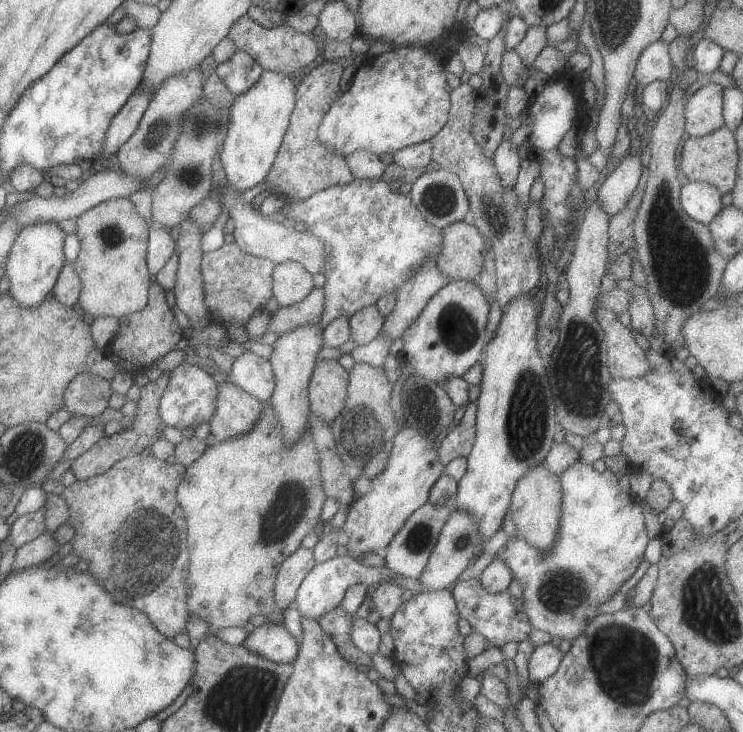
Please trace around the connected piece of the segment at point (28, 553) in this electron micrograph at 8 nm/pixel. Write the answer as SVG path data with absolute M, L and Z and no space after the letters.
M46 532L38 535L38 538L18 546L12 568L26 570L26 568L32 568L32 566L52 558L61 547L61 544L55 540L54 534L54 532L52 534Z

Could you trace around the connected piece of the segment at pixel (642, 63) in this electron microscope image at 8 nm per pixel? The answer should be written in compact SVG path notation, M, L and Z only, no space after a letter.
M659 39L644 49L634 71L637 84L645 87L654 80L672 81L675 67L670 58L670 46Z

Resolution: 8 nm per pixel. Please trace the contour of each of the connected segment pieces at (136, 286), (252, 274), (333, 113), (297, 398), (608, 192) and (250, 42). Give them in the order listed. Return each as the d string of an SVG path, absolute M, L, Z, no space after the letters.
M128 197L105 200L93 206L78 216L76 224L81 248L78 258L72 264L82 286L79 298L80 306L95 318L114 316L114 318L120 319L121 316L140 312L148 304L149 290L153 283L150 281L151 272L147 265L149 232L153 227L148 226Z
M232 239L218 250L203 253L201 271L204 279L205 303L210 313L219 311L222 324L230 322L236 326L245 326L273 297L274 268L275 264L271 260L242 252Z
M395 46L390 52L367 59L356 69L348 92L343 92L324 114L318 126L318 140L324 148L340 152L344 157L356 150L366 150L381 157L404 147L429 141L446 126L450 118L450 92L452 88L447 82L445 65L430 46Z
M320 322L316 324L302 324L294 330L281 334L280 338L272 344L273 351L270 355L273 372L275 374L275 390L269 398L274 408L274 414L282 426L282 440L286 446L298 442L309 428L308 414L311 406L309 399L309 382L316 366L317 355L324 345Z
M630 152L622 162L613 166L593 192L602 206L602 212L606 212L609 217L622 212L632 198L643 171L640 156L631 155Z
M244 14L230 27L228 38L236 44L238 51L250 54L263 70L272 70L286 76L295 77L301 69L318 58L320 46L314 36L302 34L286 23L274 28L260 26L248 14Z

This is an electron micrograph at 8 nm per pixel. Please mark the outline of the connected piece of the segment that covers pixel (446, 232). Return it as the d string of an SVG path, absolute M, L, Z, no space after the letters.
M465 221L453 222L442 229L442 248L440 248L437 263L438 270L451 280L478 282L485 274L482 270L484 264L488 263L485 236L476 225L468 224Z

